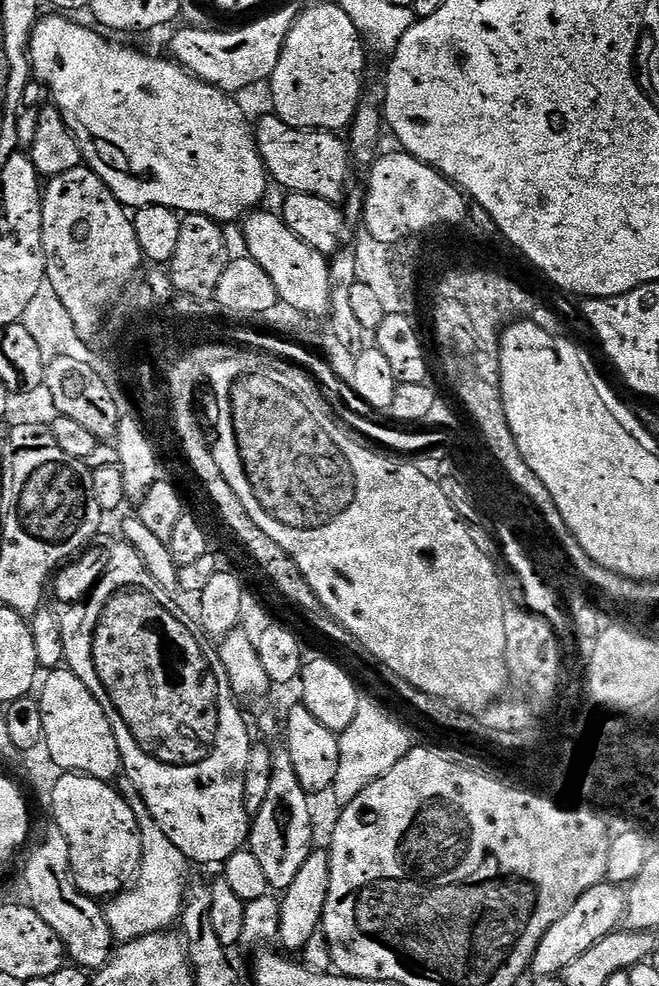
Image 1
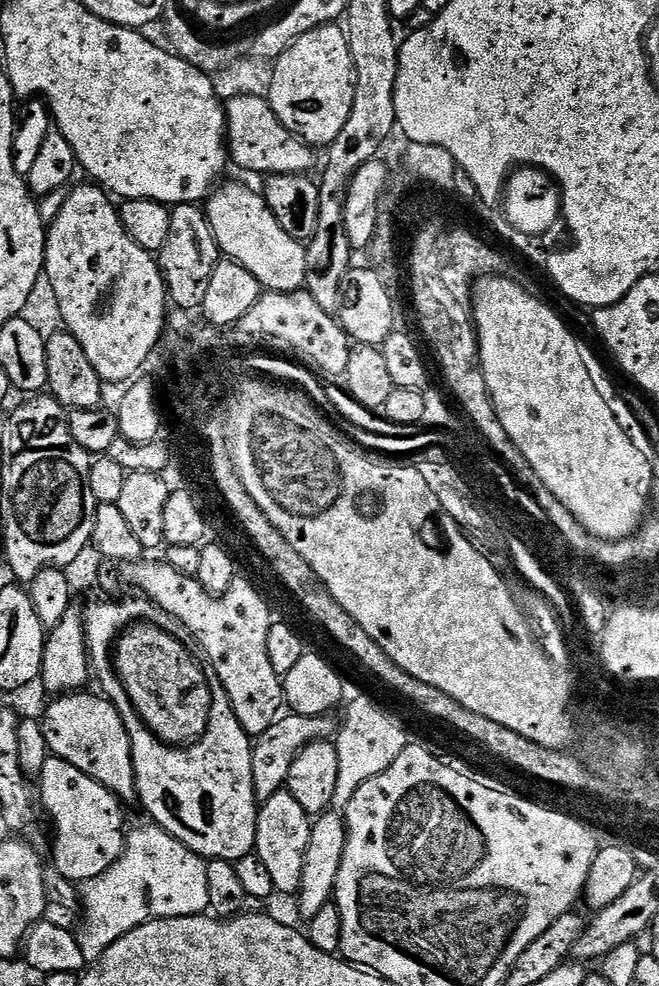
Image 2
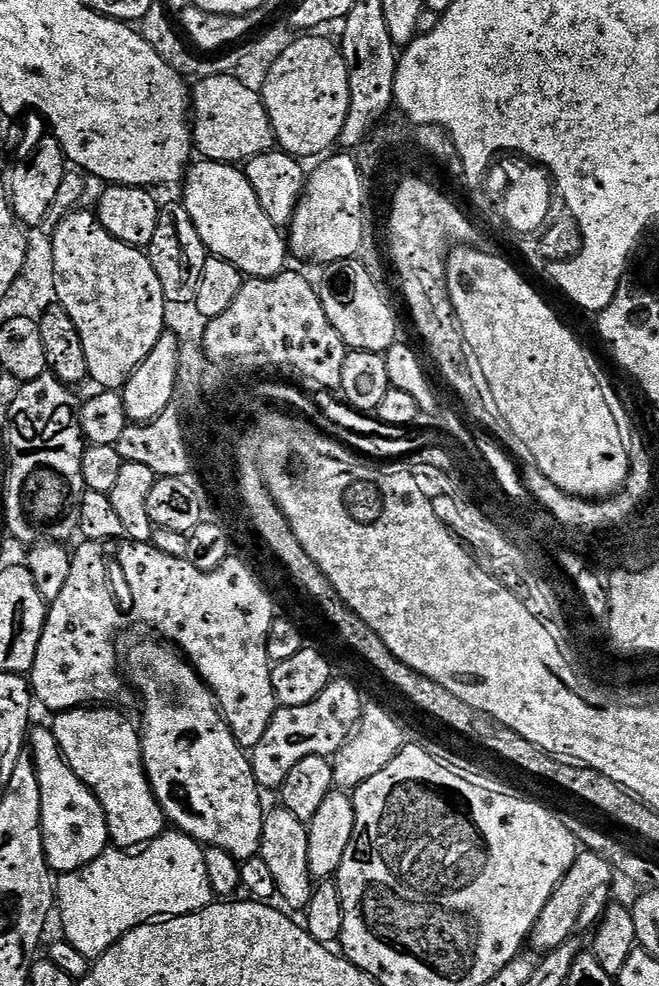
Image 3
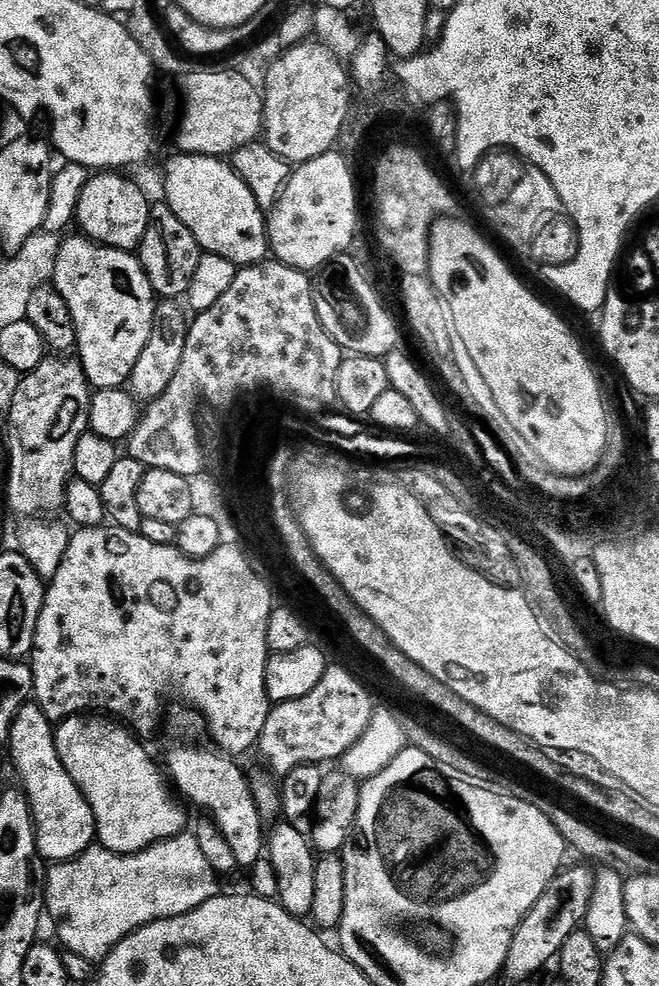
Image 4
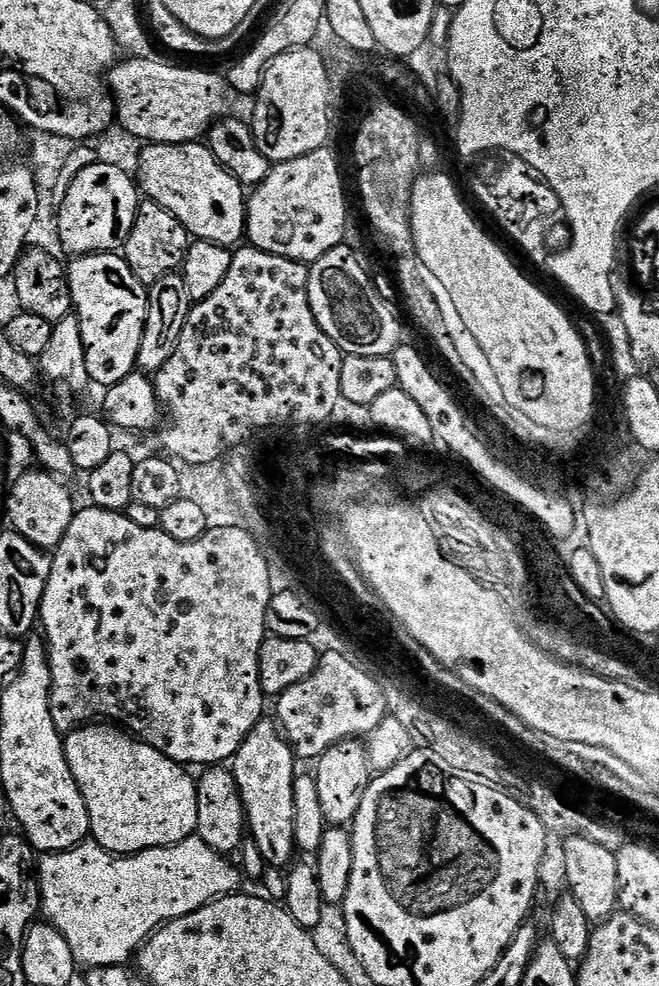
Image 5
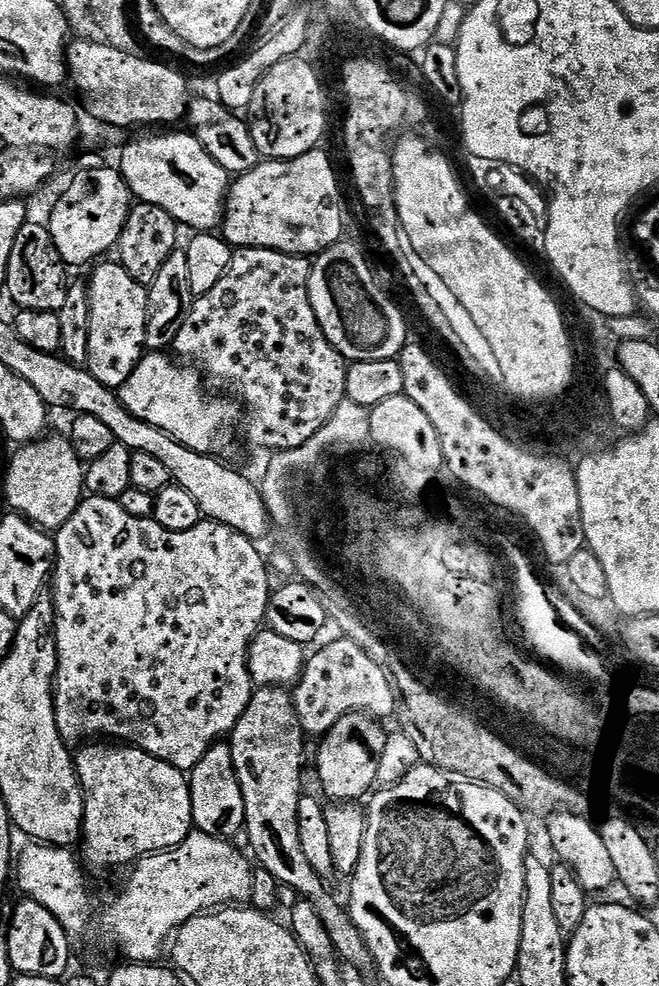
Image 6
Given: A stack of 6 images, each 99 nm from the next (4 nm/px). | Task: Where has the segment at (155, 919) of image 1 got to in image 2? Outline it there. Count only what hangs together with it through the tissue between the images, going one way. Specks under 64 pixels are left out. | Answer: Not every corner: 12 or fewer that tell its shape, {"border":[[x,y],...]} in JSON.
{"border":[[155,826],[78,888],[85,961],[208,912],[206,861]]}

